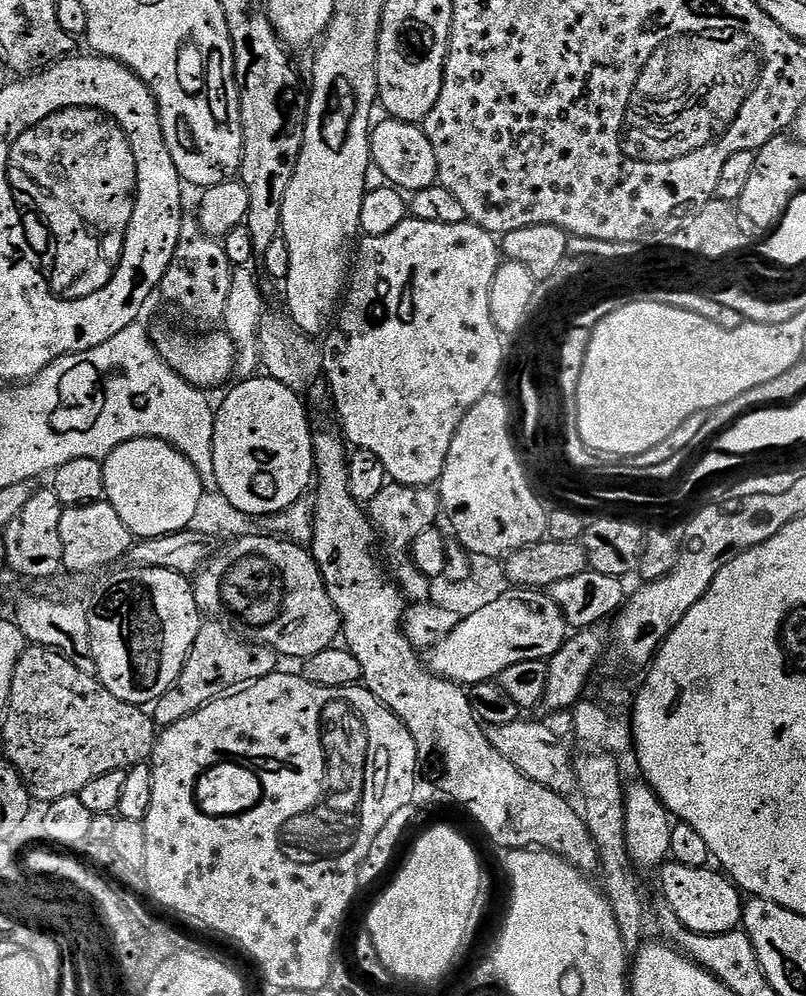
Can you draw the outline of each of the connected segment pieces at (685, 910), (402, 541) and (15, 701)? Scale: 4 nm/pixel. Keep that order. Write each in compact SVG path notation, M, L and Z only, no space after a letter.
M668 862L659 869L663 903L680 919L680 926L697 936L713 936L737 931L744 918L742 893L723 871L715 867L695 868Z
M389 482L366 506L366 511L372 517L373 525L378 529L382 548L384 544L382 560L386 565L387 575L409 601L427 601L430 596L428 595L430 580L429 577L422 574L422 570L418 570L418 566L414 566L411 551L414 538L418 538L418 534L422 534L422 530L433 527L437 523L436 519L441 519L442 509L439 495L432 488L419 488Z
M25 647L14 670L8 699L8 713L2 721L4 752L16 769L33 801L51 802L67 796L79 796L86 782L110 770L127 770L135 764L151 761L158 729L155 720L141 705L122 702L106 690L96 676L82 674L72 660L51 648Z

